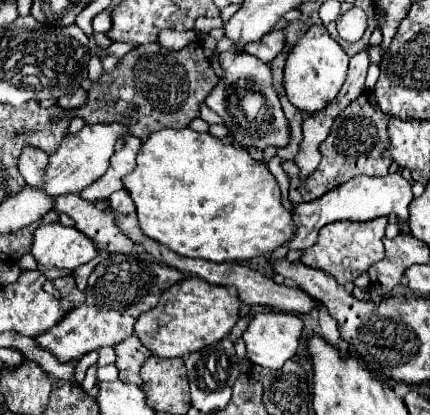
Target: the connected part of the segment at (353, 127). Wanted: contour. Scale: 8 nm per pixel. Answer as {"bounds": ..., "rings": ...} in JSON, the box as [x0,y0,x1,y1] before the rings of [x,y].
{"bounds":[284,99,392,205],"rings":[[[354,99],[352,105],[348,105],[334,119],[328,137],[324,139],[324,143],[320,143],[322,161],[316,167],[316,171],[306,177],[306,181],[300,179],[300,171],[294,161],[284,163],[284,171],[290,179],[290,201],[294,205],[302,201],[314,201],[356,175],[388,175],[388,167],[392,163],[392,159],[384,159],[384,151],[388,149],[388,143],[390,143],[388,121],[390,117],[380,111],[376,101],[372,105],[370,101]]]}

